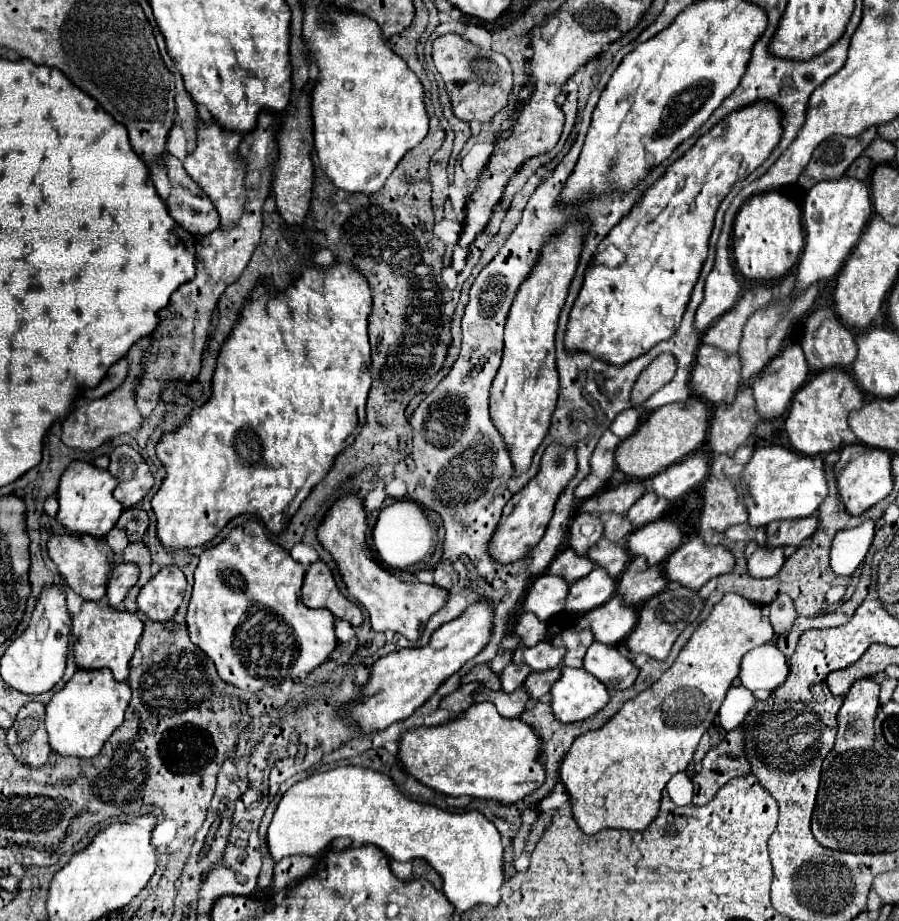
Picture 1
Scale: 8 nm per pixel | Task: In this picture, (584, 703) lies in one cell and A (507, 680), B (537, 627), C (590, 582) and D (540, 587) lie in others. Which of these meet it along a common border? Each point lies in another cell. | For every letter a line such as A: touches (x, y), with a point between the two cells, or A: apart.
A: apart
B: apart
C: apart
D: apart

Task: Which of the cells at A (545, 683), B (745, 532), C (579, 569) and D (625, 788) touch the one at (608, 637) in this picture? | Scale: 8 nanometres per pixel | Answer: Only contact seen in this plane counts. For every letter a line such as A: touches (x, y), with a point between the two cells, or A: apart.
A: apart
B: apart
C: apart
D: apart

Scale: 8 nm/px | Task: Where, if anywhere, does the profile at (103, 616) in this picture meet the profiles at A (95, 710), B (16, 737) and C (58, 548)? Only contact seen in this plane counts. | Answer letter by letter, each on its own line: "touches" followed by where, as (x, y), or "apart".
A: touches (101, 668)
B: apart
C: touches (91, 600)

